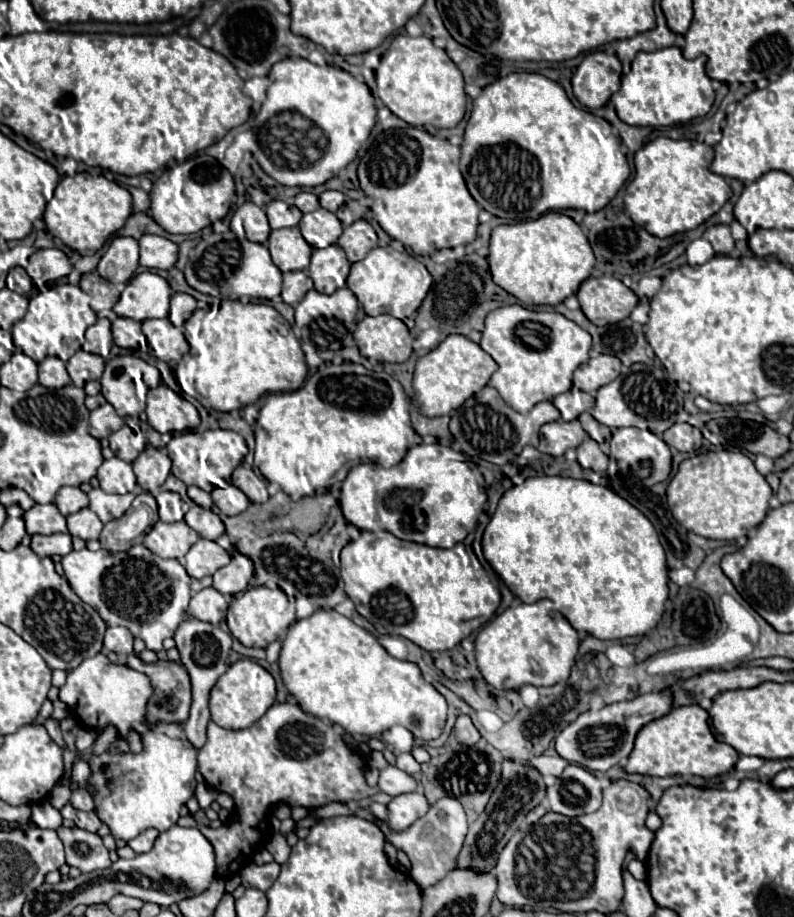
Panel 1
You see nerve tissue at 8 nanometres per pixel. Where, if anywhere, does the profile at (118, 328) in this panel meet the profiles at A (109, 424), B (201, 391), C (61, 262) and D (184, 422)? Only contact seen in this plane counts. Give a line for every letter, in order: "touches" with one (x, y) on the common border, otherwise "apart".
A: apart
B: apart
C: apart
D: apart

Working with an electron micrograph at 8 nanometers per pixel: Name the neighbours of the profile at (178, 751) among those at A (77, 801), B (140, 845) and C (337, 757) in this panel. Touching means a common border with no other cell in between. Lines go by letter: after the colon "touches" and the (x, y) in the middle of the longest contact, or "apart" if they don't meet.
A: touches (93, 799)
B: touches (143, 831)
C: touches (196, 760)

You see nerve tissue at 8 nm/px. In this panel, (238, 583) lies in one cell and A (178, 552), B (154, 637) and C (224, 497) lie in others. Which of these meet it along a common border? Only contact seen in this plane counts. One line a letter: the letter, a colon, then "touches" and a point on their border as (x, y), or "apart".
A: apart
B: apart
C: apart

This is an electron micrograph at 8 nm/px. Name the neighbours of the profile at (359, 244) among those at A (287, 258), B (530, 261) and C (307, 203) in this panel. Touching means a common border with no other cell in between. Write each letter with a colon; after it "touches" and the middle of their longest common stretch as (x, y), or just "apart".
A: apart
B: apart
C: apart

